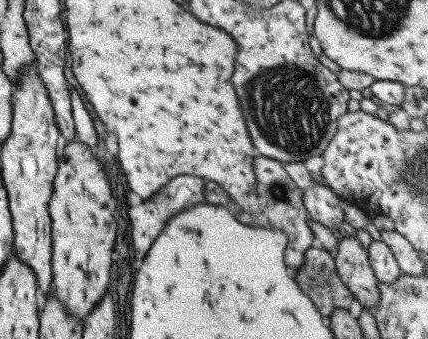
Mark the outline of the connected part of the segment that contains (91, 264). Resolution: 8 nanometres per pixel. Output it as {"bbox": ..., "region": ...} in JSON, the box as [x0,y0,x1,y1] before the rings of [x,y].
{"bbox":[49,138,117,320],"region":[[[75,138],[65,145],[63,156],[58,159],[58,171],[54,180],[54,193],[49,206],[51,215],[51,269],[53,269],[52,290],[70,316],[77,320],[86,318],[106,295],[116,241],[117,222],[114,218],[117,212],[117,201],[111,193],[111,183],[99,161],[91,153],[90,146]]]}

